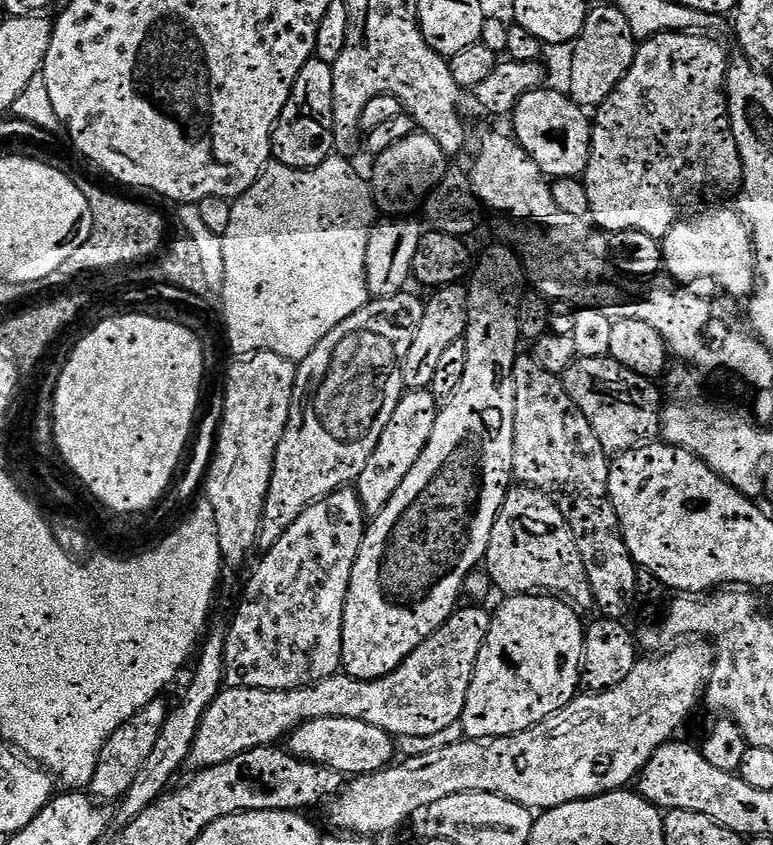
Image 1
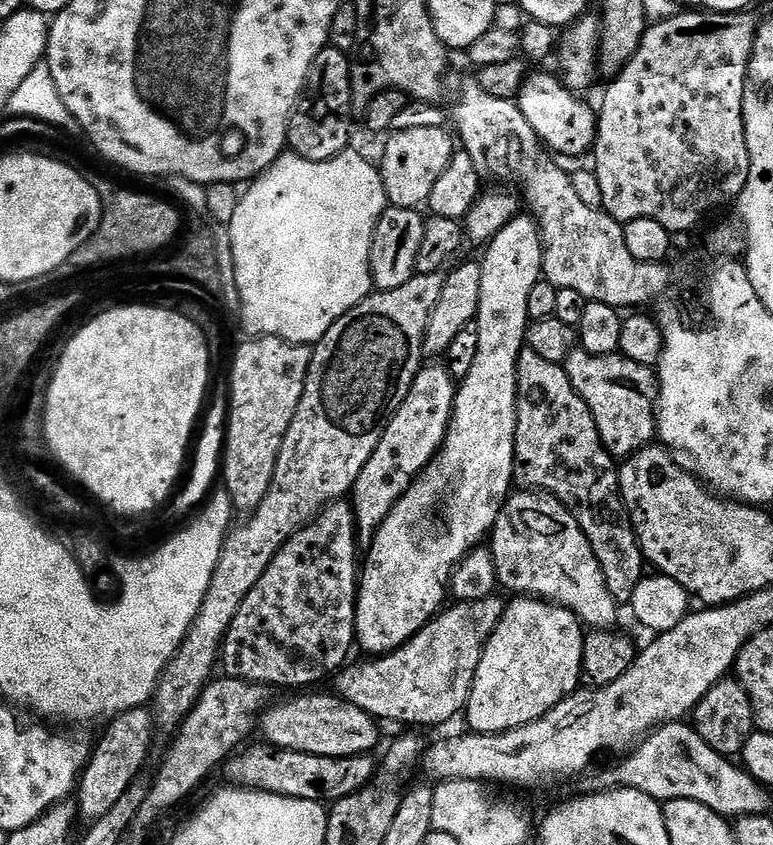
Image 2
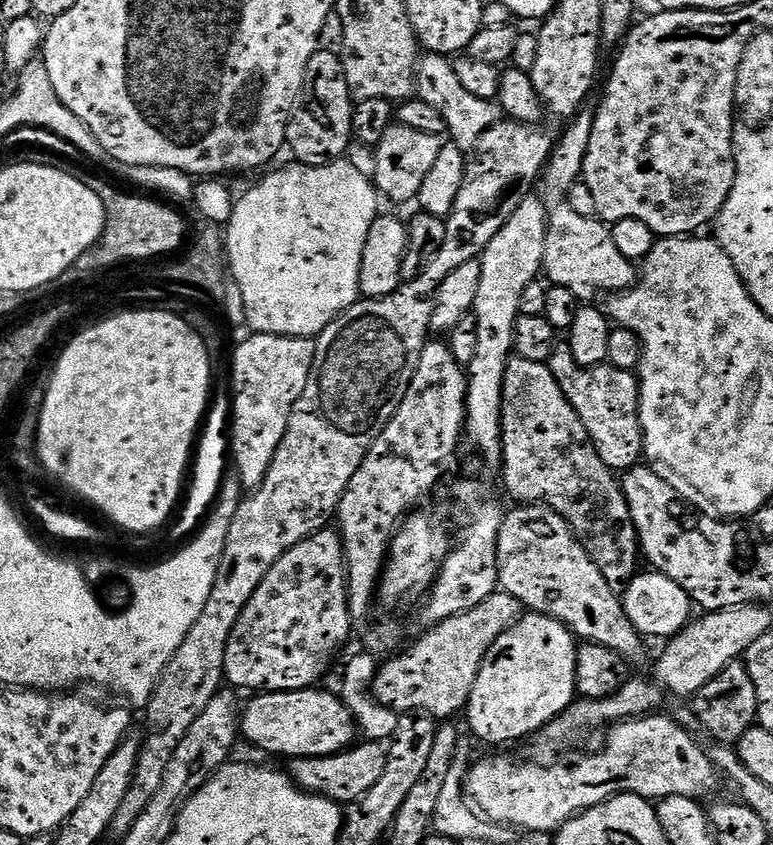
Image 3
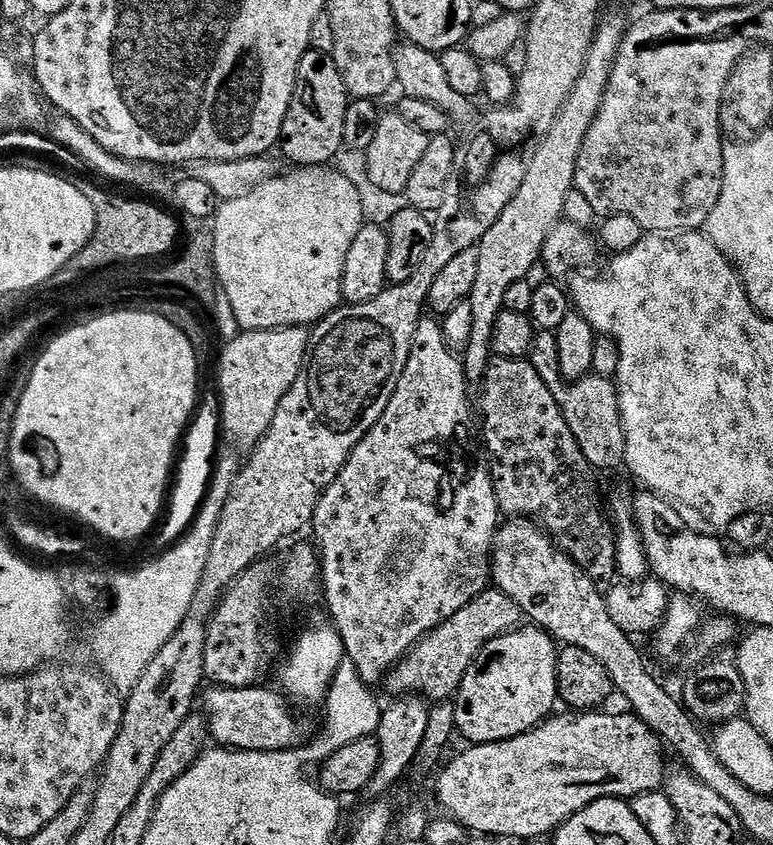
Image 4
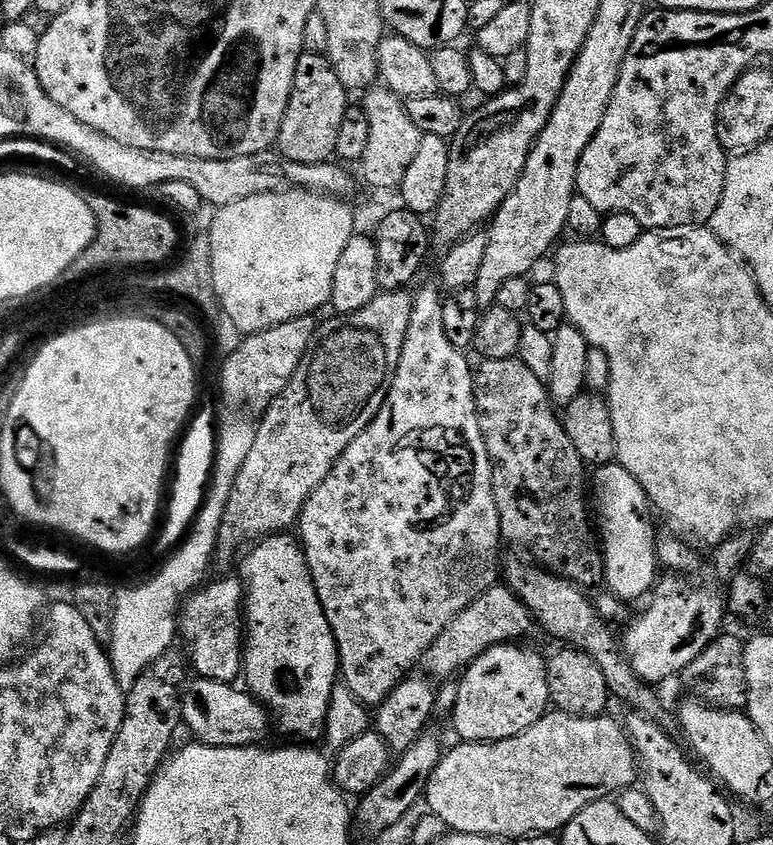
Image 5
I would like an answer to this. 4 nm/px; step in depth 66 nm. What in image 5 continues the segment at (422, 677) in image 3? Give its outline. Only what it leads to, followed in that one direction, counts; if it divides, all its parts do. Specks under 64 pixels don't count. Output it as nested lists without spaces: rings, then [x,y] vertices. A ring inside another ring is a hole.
[[[507,586],[491,588],[486,590],[486,594],[470,602],[470,606],[466,606],[466,610],[462,610],[462,614],[458,614],[458,618],[454,618],[454,622],[450,622],[450,626],[446,626],[442,634],[438,634],[434,646],[430,646],[430,650],[424,655],[423,667],[428,667],[429,677],[443,682],[463,673],[464,669],[473,664],[486,650],[499,644],[519,641],[519,636],[526,635],[531,630],[532,624],[534,628],[532,613],[511,588]]]

